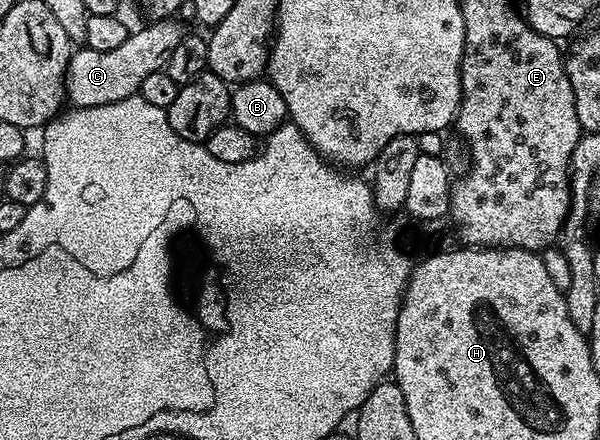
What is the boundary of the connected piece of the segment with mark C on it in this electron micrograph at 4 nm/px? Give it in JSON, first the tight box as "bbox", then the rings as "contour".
{"bbox":[65,19,183,109],"contour":[[[157,19],[152,23],[154,25],[145,25],[142,29],[134,28],[129,38],[112,51],[91,51],[81,47],[74,52],[65,72],[65,96],[73,109],[103,107],[134,96],[147,75],[164,70],[171,51],[179,47],[183,30],[177,19]]]}

